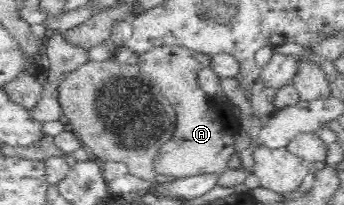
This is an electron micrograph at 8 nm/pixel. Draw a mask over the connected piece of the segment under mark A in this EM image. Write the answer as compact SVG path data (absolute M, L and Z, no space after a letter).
M159 46L138 57L138 70L157 82L169 104L175 110L177 125L173 137L163 143L154 161L154 172L169 177L191 177L209 173L223 173L233 155L234 136L227 121L219 117L213 97L199 85L199 71L207 67L210 56L185 46Z

